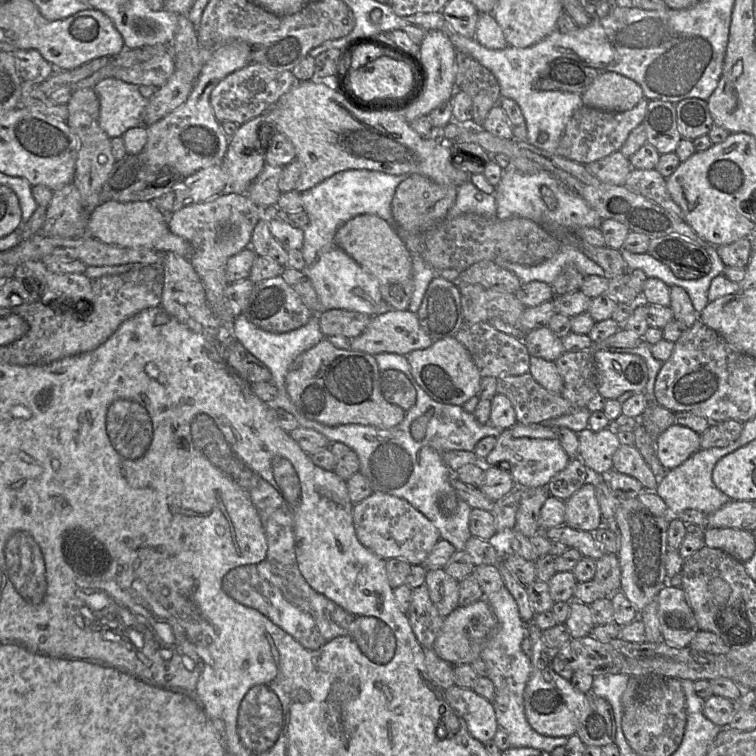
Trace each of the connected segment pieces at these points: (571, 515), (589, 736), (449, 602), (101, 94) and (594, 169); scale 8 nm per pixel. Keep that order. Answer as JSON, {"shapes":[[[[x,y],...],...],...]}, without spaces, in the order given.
{"shapes":[[[[586,482],[565,501],[565,524],[578,530],[594,531],[604,524],[596,498],[595,485]]],[[[589,694],[589,714],[575,735],[586,746],[603,747],[615,743],[616,721],[611,704]]],[[[443,568],[427,570],[425,584],[433,604],[443,618],[459,606],[459,581]]],[[[106,78],[93,89],[99,100],[99,126],[111,139],[123,136],[129,128],[143,125],[147,99],[140,94],[139,86]]],[[[620,151],[585,166],[599,181],[616,186],[624,185],[632,169],[629,159]]]]}

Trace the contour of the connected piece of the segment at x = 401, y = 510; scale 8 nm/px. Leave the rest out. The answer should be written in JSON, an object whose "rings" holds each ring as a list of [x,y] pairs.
{"rings":[[[373,492],[354,504],[352,517],[358,540],[384,560],[401,558],[411,565],[421,565],[440,539],[438,529],[423,513],[405,499],[387,493]]]}

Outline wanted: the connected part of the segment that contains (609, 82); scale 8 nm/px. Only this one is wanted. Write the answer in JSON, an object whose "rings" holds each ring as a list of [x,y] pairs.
{"rings":[[[601,72],[581,95],[584,106],[608,112],[629,111],[643,98],[636,82],[614,72]]]}

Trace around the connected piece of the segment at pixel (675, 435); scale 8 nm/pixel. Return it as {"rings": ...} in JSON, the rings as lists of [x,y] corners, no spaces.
{"rings":[[[674,423],[656,439],[656,454],[666,470],[671,470],[701,449],[701,435]]]}

